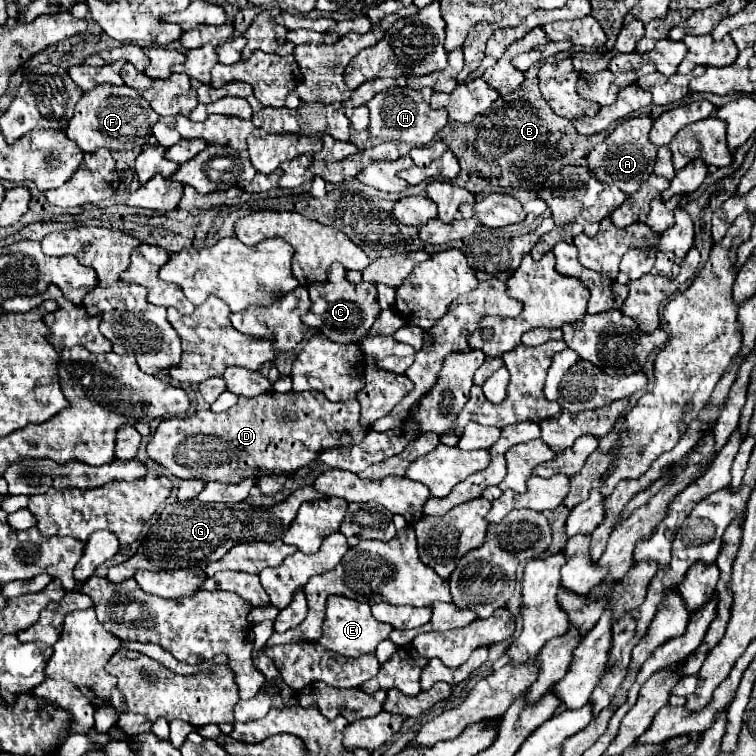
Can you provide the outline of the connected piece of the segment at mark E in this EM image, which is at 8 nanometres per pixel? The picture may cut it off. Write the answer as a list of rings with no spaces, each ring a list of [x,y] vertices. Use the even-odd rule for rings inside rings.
[[[329,596],[327,600],[327,616],[323,622],[323,636],[317,640],[323,648],[337,652],[341,656],[363,656],[363,654],[375,654],[375,648],[381,640],[389,638],[391,628],[385,622],[379,622],[373,618],[369,604],[349,600],[345,596]]]

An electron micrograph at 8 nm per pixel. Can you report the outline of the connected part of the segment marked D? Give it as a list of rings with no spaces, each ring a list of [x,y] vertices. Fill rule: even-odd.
[[[307,390],[307,392],[289,392],[289,394],[275,394],[265,392],[265,396],[245,398],[239,396],[237,404],[229,408],[227,412],[215,414],[211,410],[197,410],[193,416],[187,418],[167,418],[161,420],[155,434],[151,436],[151,442],[147,444],[147,454],[153,462],[163,466],[167,472],[171,472],[177,478],[197,478],[203,482],[219,480],[219,482],[239,482],[243,476],[255,472],[255,476],[261,476],[261,470],[273,470],[279,472],[297,472],[305,468],[309,462],[315,460],[317,452],[325,448],[337,448],[339,434],[343,430],[349,430],[353,434],[353,444],[359,444],[365,436],[365,430],[359,426],[359,404],[357,400],[349,402],[331,402],[321,392]]]

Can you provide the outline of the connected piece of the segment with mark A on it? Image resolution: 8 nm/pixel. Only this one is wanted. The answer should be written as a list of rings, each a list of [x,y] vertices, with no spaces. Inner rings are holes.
[[[641,114],[635,118],[623,120],[601,144],[597,144],[589,156],[587,156],[587,166],[595,172],[597,180],[617,186],[623,190],[627,196],[639,190],[639,186],[647,180],[647,176],[653,172],[655,166],[655,156],[657,156],[657,146],[649,142],[649,130],[651,130],[651,116]]]

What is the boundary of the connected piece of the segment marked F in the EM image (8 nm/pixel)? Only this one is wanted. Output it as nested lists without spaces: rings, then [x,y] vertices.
[[[101,84],[91,92],[85,92],[79,100],[73,118],[67,126],[69,140],[75,140],[83,152],[95,152],[97,148],[115,150],[131,150],[137,142],[147,140],[151,136],[151,128],[157,124],[159,114],[139,96],[137,90],[129,86],[109,86]]]

